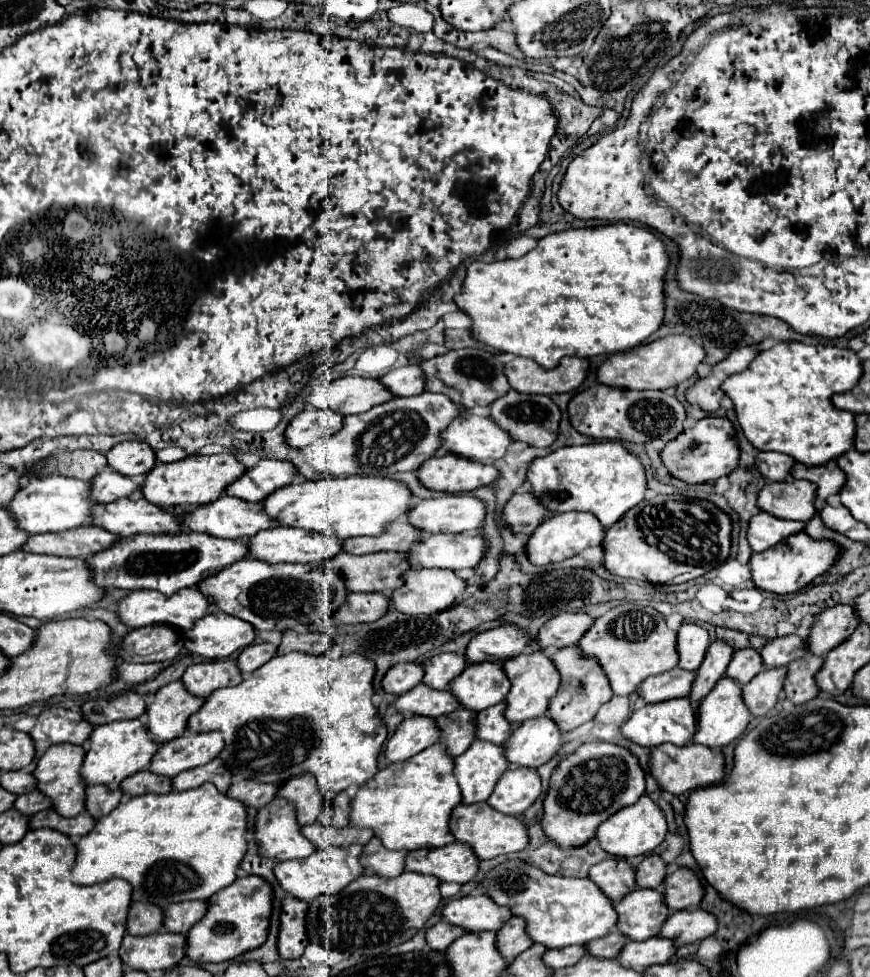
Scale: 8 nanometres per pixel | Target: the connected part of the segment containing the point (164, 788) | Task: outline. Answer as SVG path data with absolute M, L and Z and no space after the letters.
M148 769L134 773L132 777L124 779L120 783L120 789L128 795L144 795L144 793L170 793L172 791L172 779L170 777L158 777L156 773L150 773Z

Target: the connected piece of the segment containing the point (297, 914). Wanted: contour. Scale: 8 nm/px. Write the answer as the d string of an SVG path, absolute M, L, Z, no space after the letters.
M286 897L282 903L280 915L280 937L278 937L278 951L282 959L298 959L302 957L306 945L306 905L296 897Z

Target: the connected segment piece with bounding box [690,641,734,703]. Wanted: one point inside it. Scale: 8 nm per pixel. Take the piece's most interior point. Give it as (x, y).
(713, 667)

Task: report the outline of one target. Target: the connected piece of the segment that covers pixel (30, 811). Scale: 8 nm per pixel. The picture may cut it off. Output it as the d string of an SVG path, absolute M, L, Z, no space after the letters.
M36 789L36 791L30 791L30 793L20 795L20 797L16 799L14 807L16 807L20 813L24 813L24 815L30 817L30 815L34 815L34 813L38 813L38 811L50 809L50 807L52 807L52 801L48 801L48 797L46 797L44 793L38 793L38 789Z

